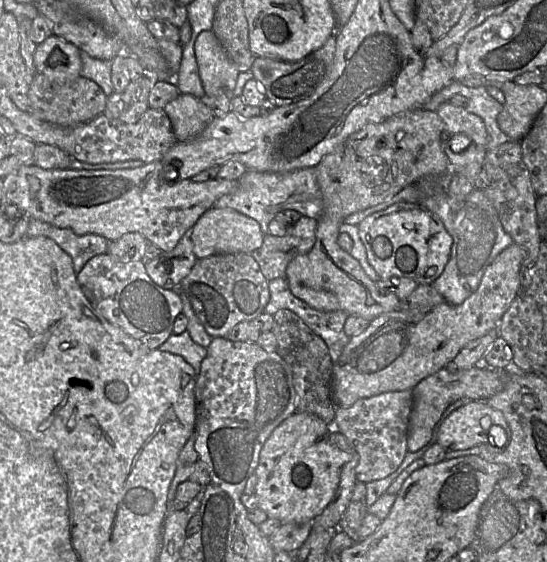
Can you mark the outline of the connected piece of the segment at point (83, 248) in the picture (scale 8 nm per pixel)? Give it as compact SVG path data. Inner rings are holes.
M35 218L30 219L27 234L54 240L72 257L74 271L77 274L91 258L107 253L110 244L110 241L103 236L77 235L71 229L58 228Z

